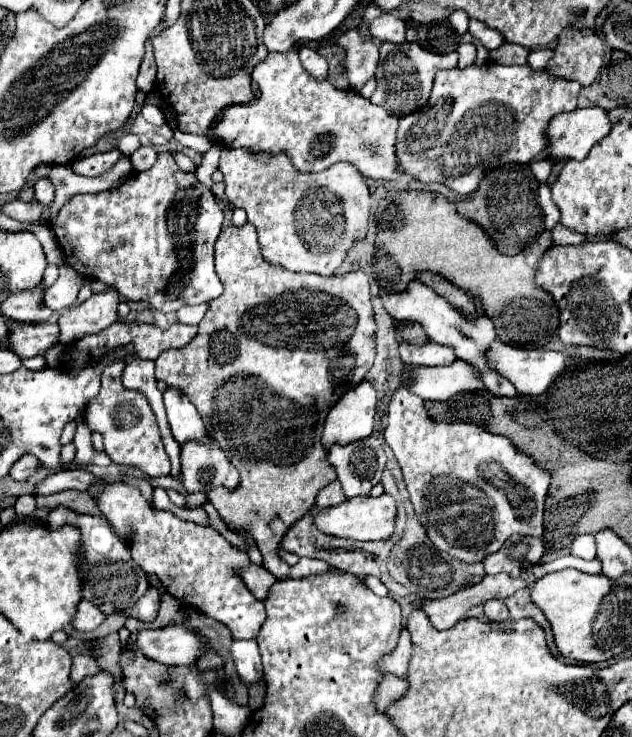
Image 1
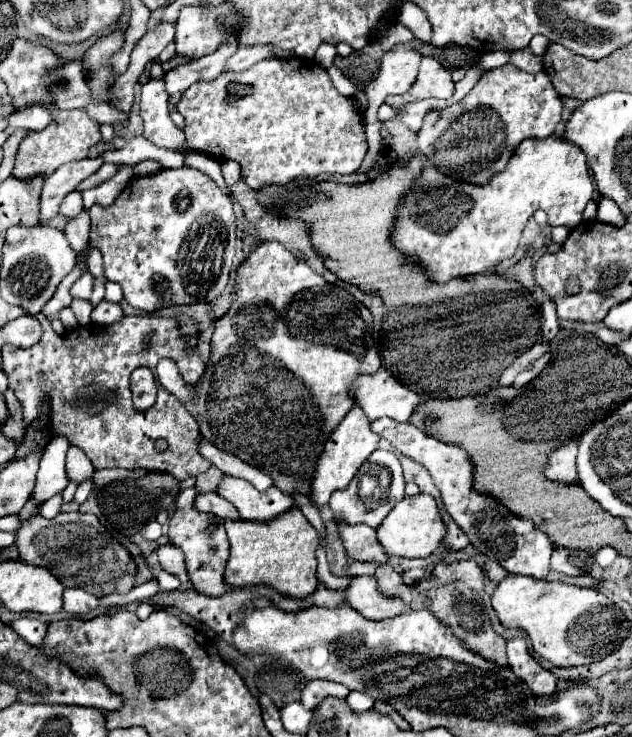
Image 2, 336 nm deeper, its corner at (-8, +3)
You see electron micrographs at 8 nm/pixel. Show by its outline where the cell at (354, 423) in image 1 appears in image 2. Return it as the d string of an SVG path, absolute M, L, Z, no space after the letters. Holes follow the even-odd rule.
M353 407L345 419L337 425L337 429L329 435L323 453L317 459L317 467L315 467L315 475L313 475L313 483L311 483L311 499L315 503L315 507L323 509L329 503L329 497L333 491L343 489L351 483L351 479L355 477L355 473L359 471L359 467L365 463L365 459L377 449L379 445L379 437L371 431L369 427L369 419L365 417L365 413L359 407Z

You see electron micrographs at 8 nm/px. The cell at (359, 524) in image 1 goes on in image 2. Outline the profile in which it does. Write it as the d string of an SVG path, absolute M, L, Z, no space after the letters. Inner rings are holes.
M423 493L399 501L393 507L393 511L387 515L387 519L381 523L381 527L377 527L377 537L383 549L389 555L399 555L407 559L429 557L445 539L445 535L447 535L447 527L439 515L437 501L431 495L423 495Z

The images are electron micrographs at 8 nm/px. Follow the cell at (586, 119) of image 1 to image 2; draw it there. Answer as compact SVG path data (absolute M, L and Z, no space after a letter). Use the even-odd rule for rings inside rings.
M555 135L541 141L525 139L513 151L513 157L509 159L503 173L497 173L485 185L457 181L449 175L443 175L435 167L423 167L421 175L413 181L413 187L405 193L401 207L397 209L391 231L391 243L397 245L397 251L405 255L409 261L421 265L429 281L443 285L455 277L485 273L495 263L513 257L519 247L521 233L529 217L537 209L543 209L547 213L547 221L551 227L563 225L567 229L573 229L583 221L583 209L591 199L593 181L587 171L585 153L577 145Z

